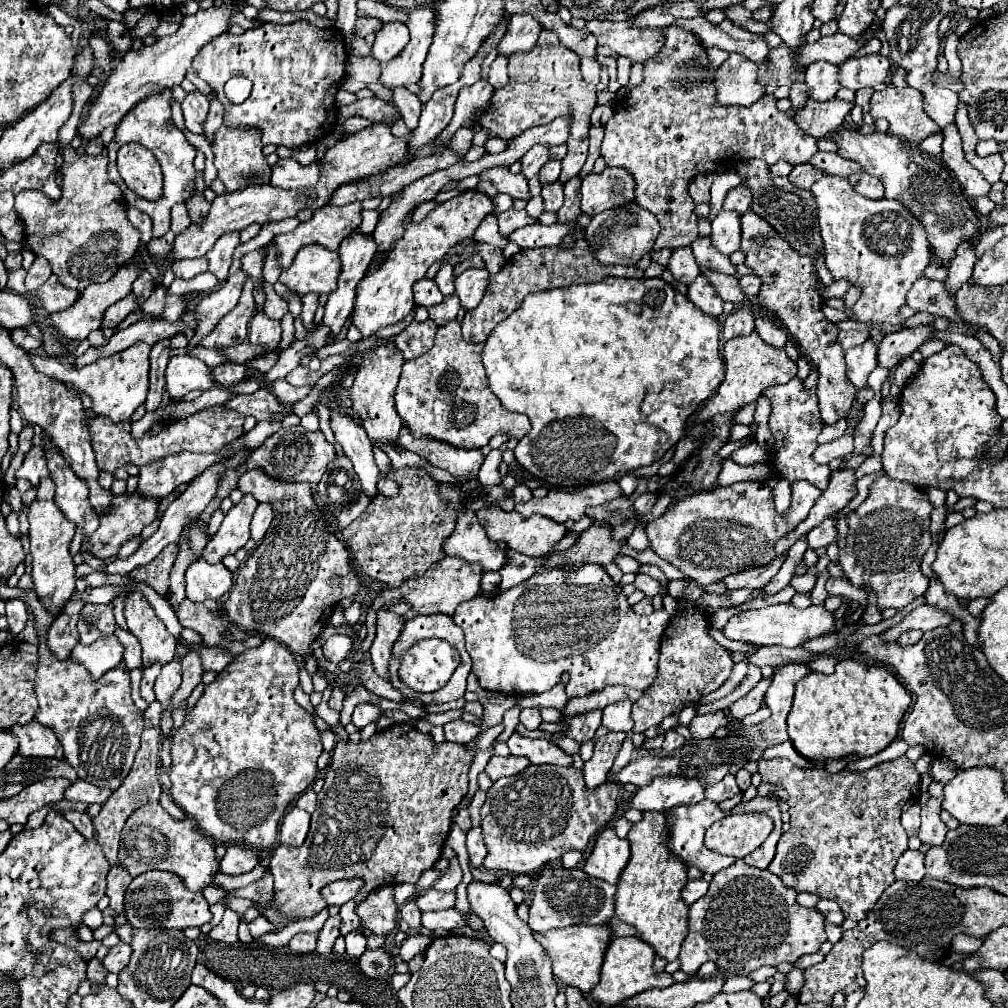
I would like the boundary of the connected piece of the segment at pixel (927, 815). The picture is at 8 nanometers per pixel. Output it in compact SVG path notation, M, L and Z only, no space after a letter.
M929 797L929 801L921 807L921 829L919 839L929 845L941 845L947 833L947 825L941 821L941 803L943 797Z

